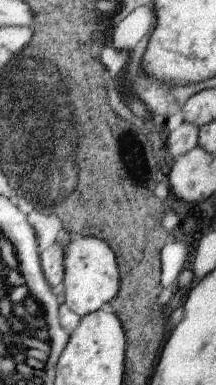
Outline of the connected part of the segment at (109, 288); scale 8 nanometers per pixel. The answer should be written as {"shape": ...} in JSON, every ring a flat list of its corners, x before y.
{"shape":[[93,236,71,238,69,244,64,246,64,277,61,289,65,291,65,304,81,317,107,305,120,289,118,268,116,254,105,242,95,240]]}

